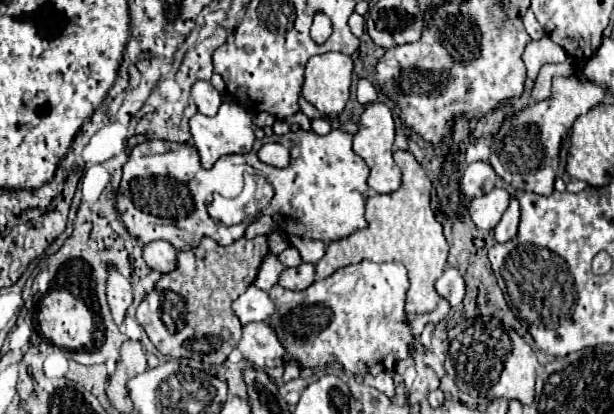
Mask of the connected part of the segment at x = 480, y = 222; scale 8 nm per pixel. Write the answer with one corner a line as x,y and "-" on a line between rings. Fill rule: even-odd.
494,187
484,197
472,199
468,211
470,211
474,225
484,231
494,229
498,225
500,217
504,215
504,209
508,209
510,199
512,199
512,195
504,187

